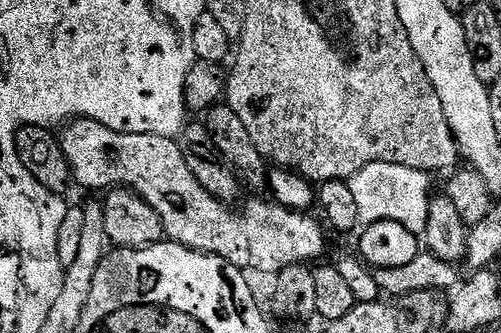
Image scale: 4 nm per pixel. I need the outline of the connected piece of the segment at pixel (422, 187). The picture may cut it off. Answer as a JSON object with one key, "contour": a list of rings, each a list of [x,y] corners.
{"contour":[[[372,162],[364,166],[348,183],[352,195],[356,197],[359,225],[375,224],[381,220],[400,222],[408,230],[425,233],[428,226],[428,210],[432,199],[430,192],[431,173],[412,170],[408,166],[396,166],[388,162]]]}

